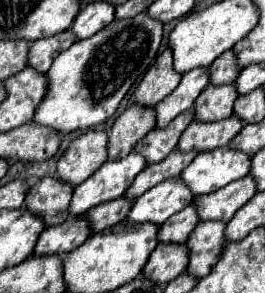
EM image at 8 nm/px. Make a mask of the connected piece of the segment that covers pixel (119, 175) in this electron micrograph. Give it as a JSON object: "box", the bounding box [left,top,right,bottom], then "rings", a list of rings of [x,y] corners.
{"box":[69,153,145,215],"rings":[[[129,153],[119,161],[103,163],[87,181],[73,189],[69,215],[81,215],[91,207],[121,197],[137,177],[137,173],[145,169],[145,165],[145,159],[141,159],[141,155],[137,153]]]}

